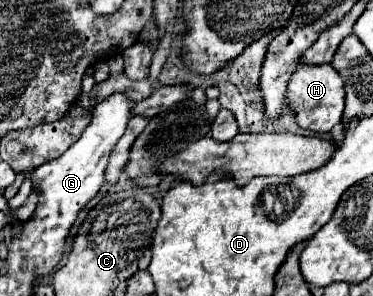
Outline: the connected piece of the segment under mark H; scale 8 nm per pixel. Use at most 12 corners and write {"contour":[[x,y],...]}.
{"contour":[[300,65],[286,99],[302,129],[330,133],[344,81],[332,65]]}

